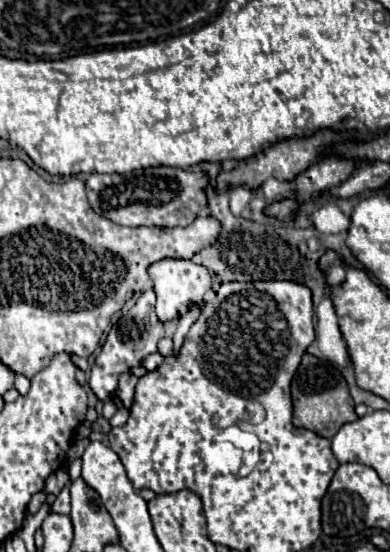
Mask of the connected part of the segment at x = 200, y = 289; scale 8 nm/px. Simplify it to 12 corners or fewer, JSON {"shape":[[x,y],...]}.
{"shape":[[165,258],[149,266],[157,318],[171,322],[211,288],[205,266]]}

